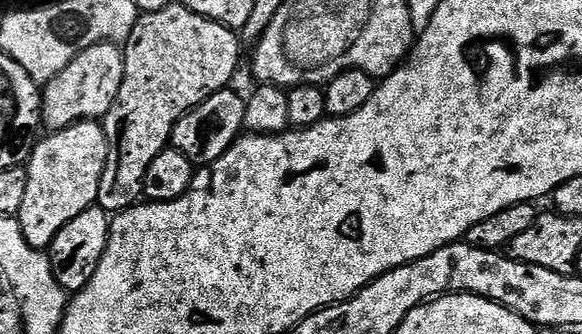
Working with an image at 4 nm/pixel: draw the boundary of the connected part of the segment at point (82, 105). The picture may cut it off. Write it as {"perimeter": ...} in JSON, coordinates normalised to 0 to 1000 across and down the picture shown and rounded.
{"perimeter":[[[168,129],[146,147],[72,263],[79,389],[103,392],[127,368],[175,359],[196,314],[213,231],[211,159],[199,132]]]}

